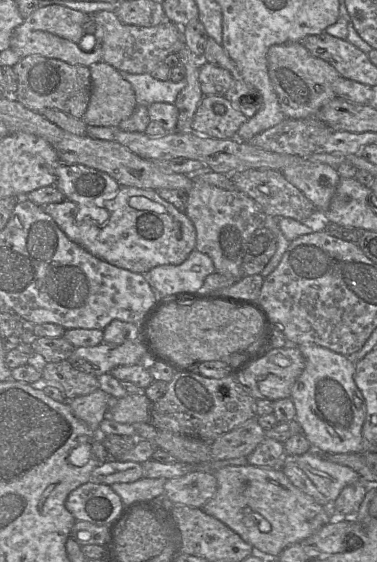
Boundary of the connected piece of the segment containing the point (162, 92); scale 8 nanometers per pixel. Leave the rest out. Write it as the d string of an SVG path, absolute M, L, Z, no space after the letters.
M120 71L120 74L131 84L137 104L145 107L153 103L174 104L177 95L186 85L186 78L180 82L172 82L156 80L148 73L131 74Z

